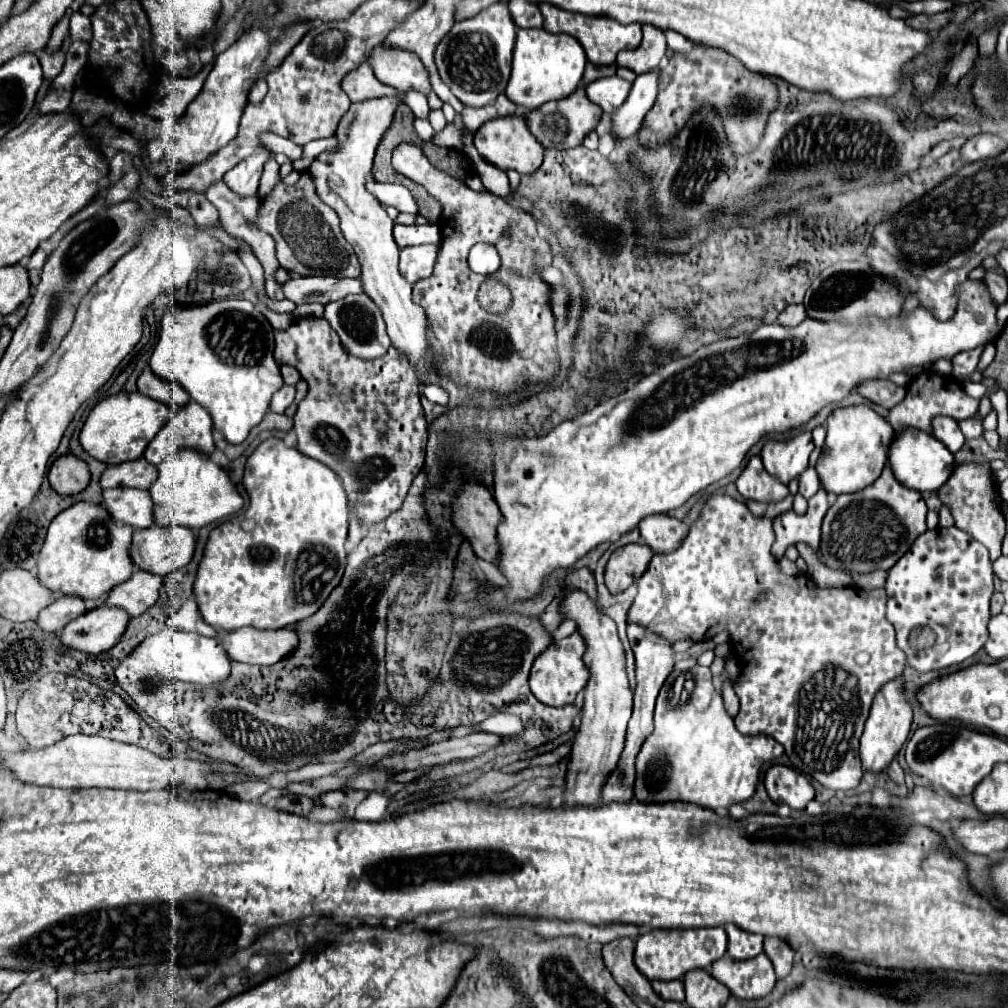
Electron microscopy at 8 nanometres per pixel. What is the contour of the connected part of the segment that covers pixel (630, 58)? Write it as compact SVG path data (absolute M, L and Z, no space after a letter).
M643 25L643 41L637 49L633 51L619 51L617 55L617 65L627 67L633 73L649 73L649 69L655 69L661 65L665 57L667 45L661 29L653 25Z

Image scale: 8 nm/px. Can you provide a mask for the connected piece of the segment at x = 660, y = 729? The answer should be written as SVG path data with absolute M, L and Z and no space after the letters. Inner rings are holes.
M697 665L691 669L691 677L695 687L689 699L681 701L673 693L673 679L667 681L659 695L655 731L645 739L637 755L635 799L641 803L687 801L727 813L729 805L741 803L755 793L761 766L781 756L784 748L771 736L758 734L752 738L737 730L734 718L723 705L723 695L713 689L709 667ZM717 731L721 731L721 737Z

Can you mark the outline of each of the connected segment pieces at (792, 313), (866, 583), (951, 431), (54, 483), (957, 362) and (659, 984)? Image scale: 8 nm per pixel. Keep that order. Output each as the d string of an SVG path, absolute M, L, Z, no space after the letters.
M789 305L779 317L777 317L777 323L783 325L783 327L795 327L799 325L803 319L807 317L803 305Z
M875 571L875 573L869 573L869 575L851 575L851 577L853 577L853 581L857 583L859 589L873 591L873 589L885 587L887 573L885 573L885 571Z
M935 417L933 419L933 435L941 443L945 443L945 447L951 453L957 453L965 443L965 437L963 437L957 421L951 419L951 417Z
M71 453L57 457L53 461L47 477L49 477L51 487L61 495L81 493L81 489L85 489L85 485L89 485L87 463Z
M983 345L971 349L971 351L963 351L963 353L957 353L951 361L953 361L953 377L957 377L959 381L963 381L963 377L971 375L975 369L977 369L977 363L979 363L979 357L983 353Z
M675 979L675 981L651 981L655 993L663 999L669 999L669 1001L683 1001L685 999L685 987L683 987L683 981L681 979Z

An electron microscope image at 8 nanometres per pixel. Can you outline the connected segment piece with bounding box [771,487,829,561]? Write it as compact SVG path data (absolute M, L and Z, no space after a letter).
M821 487L819 493L809 499L809 509L805 515L797 513L783 513L777 519L773 519L773 527L777 531L777 543L771 549L771 555L779 561L781 555L789 545L795 545L799 541L805 541L815 551L819 549L819 535L821 535L821 521L829 509L827 491Z

